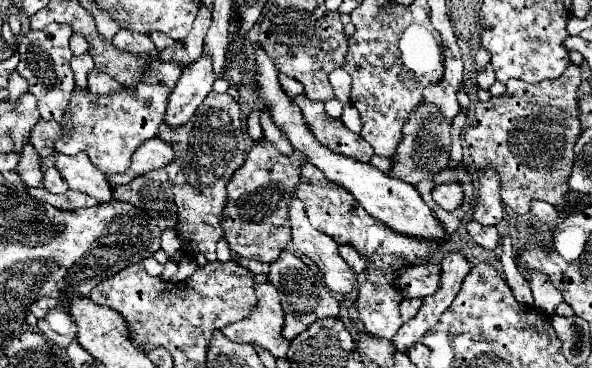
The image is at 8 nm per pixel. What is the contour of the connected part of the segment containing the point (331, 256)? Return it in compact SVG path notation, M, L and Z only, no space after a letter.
M294 198L290 204L290 222L292 222L292 242L298 254L312 258L324 274L326 286L338 294L350 294L358 282L352 268L340 258L338 244L310 226L304 212L304 204Z

